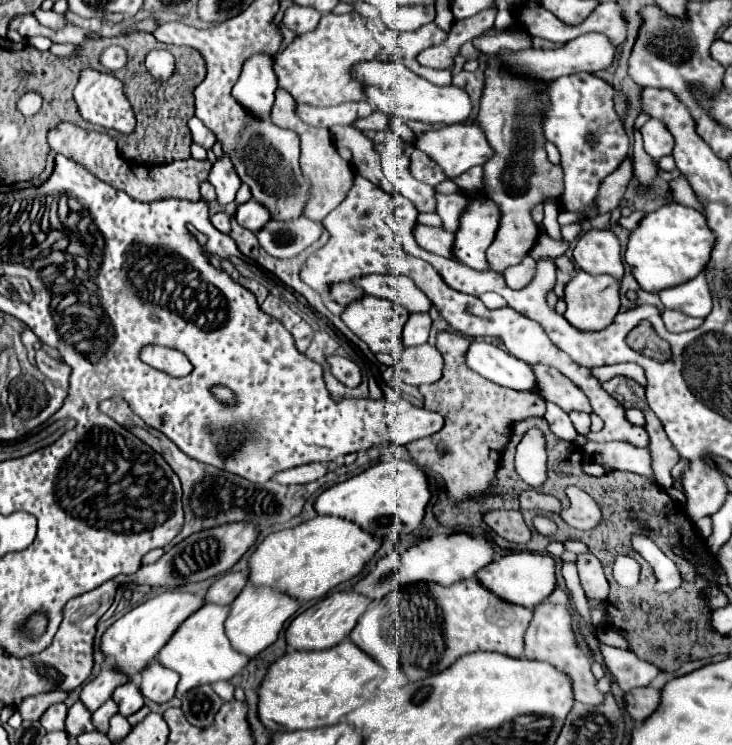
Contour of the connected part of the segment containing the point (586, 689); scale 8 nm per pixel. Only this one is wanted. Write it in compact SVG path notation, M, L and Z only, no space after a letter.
M549 600L535 606L535 616L533 616L533 620L531 620L531 624L525 632L525 658L549 662L555 668L559 668L561 672L565 672L573 682L573 694L575 694L577 702L591 704L591 706L603 704L605 694L597 690L597 678L591 672L589 654L585 654L577 644L577 636L575 636L575 630L573 630L573 618L571 618L569 606L551 604Z

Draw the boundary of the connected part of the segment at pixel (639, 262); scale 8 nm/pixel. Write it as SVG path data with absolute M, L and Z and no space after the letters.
M667 204L659 206L653 212L647 212L637 228L629 234L629 242L625 248L625 262L631 268L631 274L635 276L641 290L647 292L659 292L663 288L671 288L675 284L683 284L691 278L695 278L699 272L703 272L711 248L713 248L715 236L707 228L705 216L695 210L687 208L683 204Z

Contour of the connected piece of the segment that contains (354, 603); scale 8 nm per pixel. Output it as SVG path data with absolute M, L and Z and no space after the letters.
M333 592L329 596L325 596L323 600L319 600L317 604L313 604L311 608L303 610L299 616L293 618L293 622L289 624L285 636L289 646L293 646L295 650L325 650L325 648L333 648L337 644L341 644L351 630L355 628L359 616L367 610L367 606L371 604L371 600L363 594L357 592Z

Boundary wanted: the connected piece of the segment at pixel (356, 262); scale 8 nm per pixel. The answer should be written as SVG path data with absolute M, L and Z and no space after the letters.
M355 176L353 188L349 190L347 198L331 212L325 216L323 226L329 232L329 240L325 246L315 250L301 266L301 280L311 286L315 292L319 294L329 294L331 284L337 282L351 282L359 276L369 276L369 274L401 274L401 276L409 276L425 294L427 298L433 302L433 306L437 306L439 314L447 320L447 324L463 334L463 336L493 336L499 338L507 352L527 364L545 364L545 366L553 366L557 368L561 374L565 374L569 380L573 380L591 400L593 412L605 422L603 430L597 434L587 434L587 438L591 442L611 442L611 440L623 440L623 442L631 442L637 446L649 446L649 436L645 432L645 428L641 426L633 426L625 420L625 410L623 406L611 398L611 394L607 394L601 388L601 382L591 374L589 368L575 364L565 352L559 352L559 348L555 348L551 344L551 340L547 338L547 334L543 332L543 328L527 318L521 316L519 312L515 312L513 308L499 308L499 310L487 310L483 306L483 302L477 296L469 296L463 292L457 292L453 288L449 288L443 278L435 272L435 268L419 258L409 256L403 246L399 244L399 240L393 236L393 232L389 230L389 226L383 220L381 210L385 208L385 204L389 202L389 194L385 194L381 188L377 188L375 184L371 184L367 178L363 176Z

